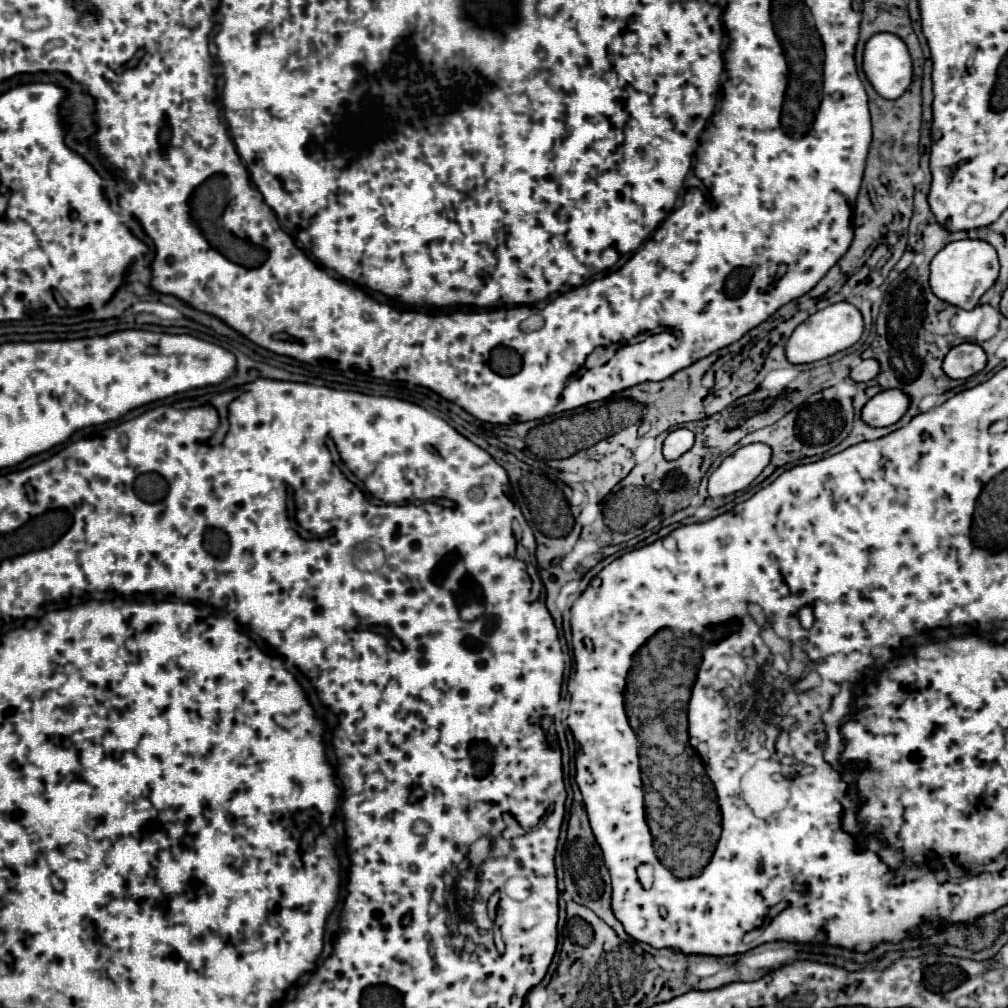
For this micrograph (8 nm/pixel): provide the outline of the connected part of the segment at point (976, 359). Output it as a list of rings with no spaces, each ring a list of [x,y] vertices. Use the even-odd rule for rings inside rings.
[[[962,343],[950,349],[942,367],[952,379],[968,379],[986,367],[986,353],[978,343]]]

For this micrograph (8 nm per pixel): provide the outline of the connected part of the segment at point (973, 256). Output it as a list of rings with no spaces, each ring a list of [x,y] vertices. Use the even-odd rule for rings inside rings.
[[[962,239],[948,243],[930,263],[930,287],[932,291],[946,303],[956,305],[960,309],[974,309],[980,297],[994,285],[998,279],[1000,263],[996,249],[982,239]]]

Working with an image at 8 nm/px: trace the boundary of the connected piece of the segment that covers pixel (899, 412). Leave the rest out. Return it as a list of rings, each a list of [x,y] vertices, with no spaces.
[[[880,391],[862,409],[862,419],[872,427],[886,427],[900,421],[908,411],[910,399],[904,391]]]

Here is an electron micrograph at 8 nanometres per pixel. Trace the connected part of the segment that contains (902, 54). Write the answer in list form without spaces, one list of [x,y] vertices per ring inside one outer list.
[[[876,33],[866,41],[862,69],[884,99],[898,99],[912,83],[912,59],[906,43],[892,33]]]

